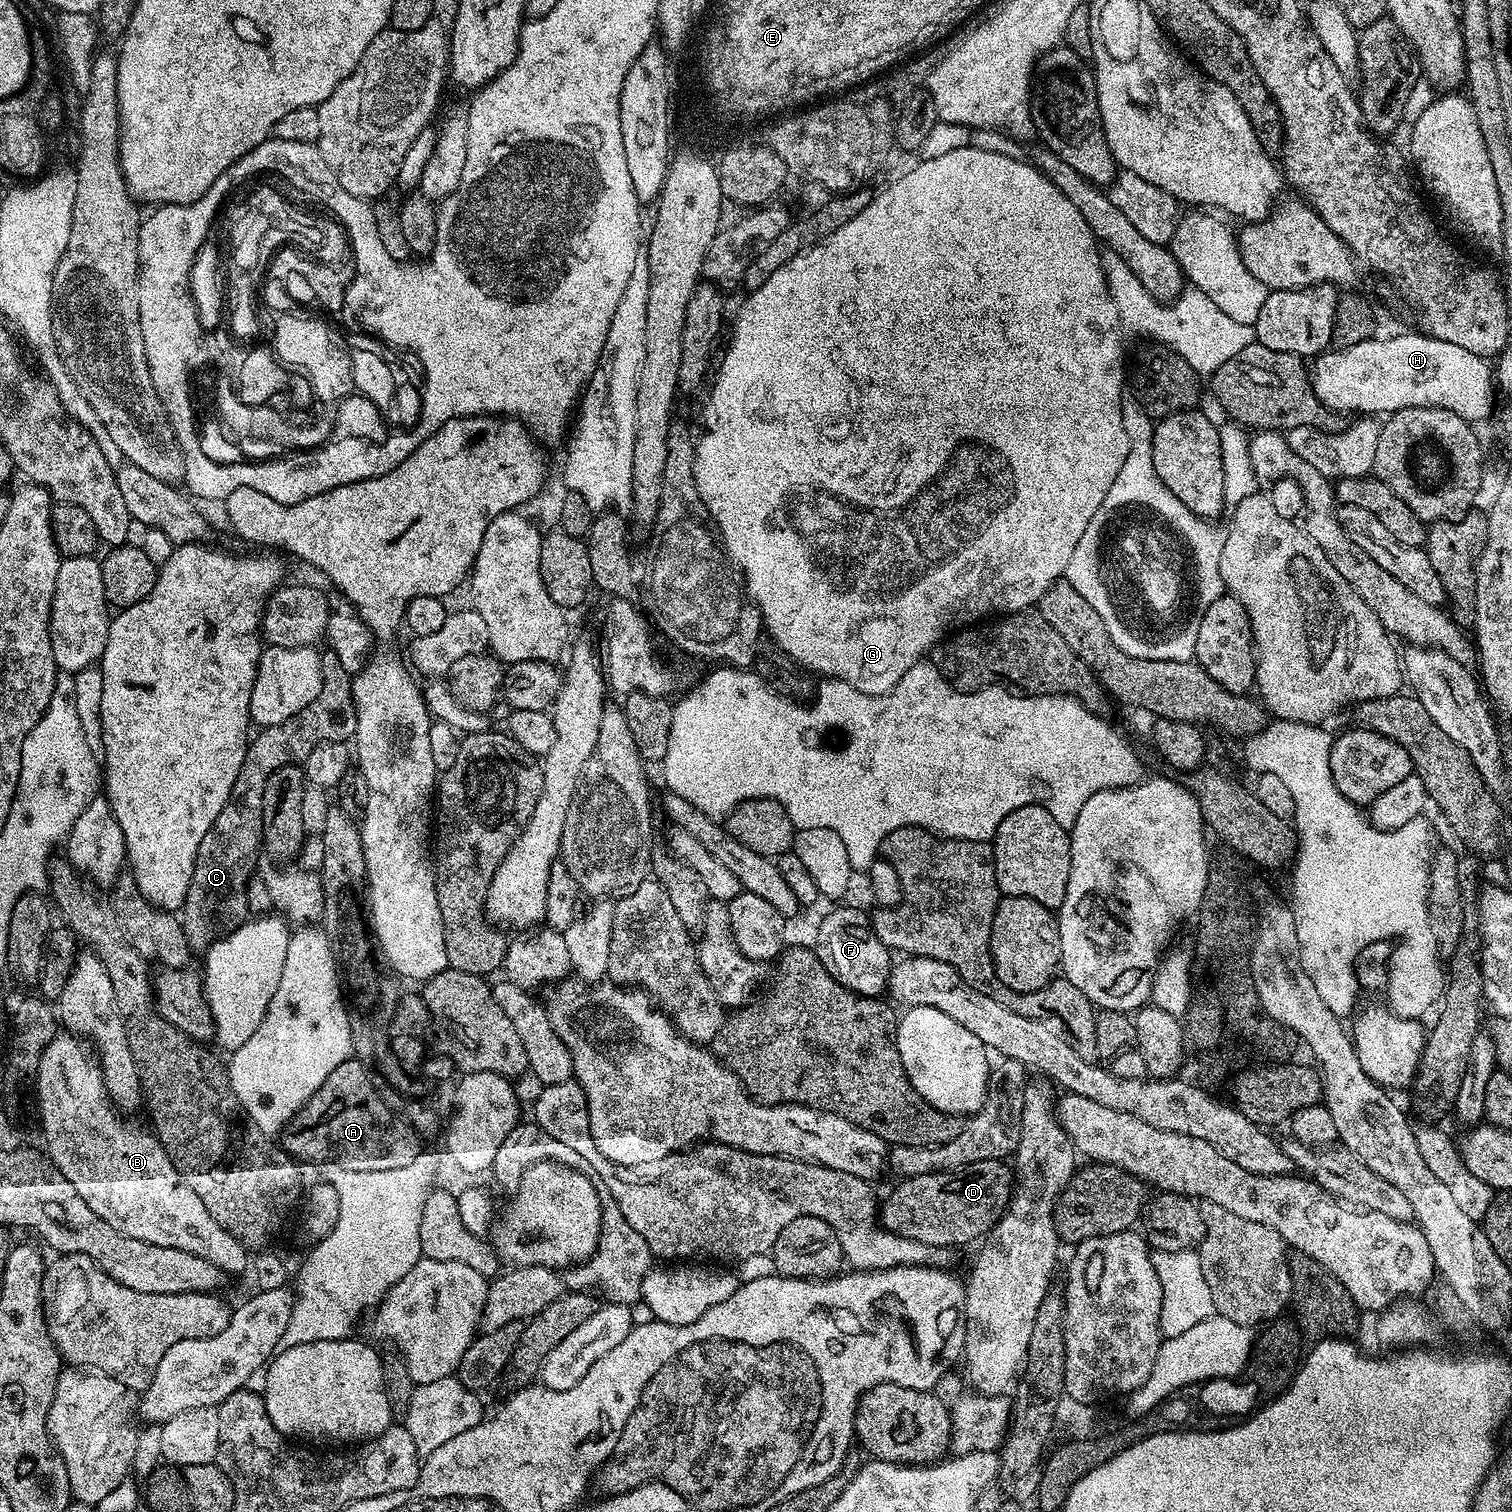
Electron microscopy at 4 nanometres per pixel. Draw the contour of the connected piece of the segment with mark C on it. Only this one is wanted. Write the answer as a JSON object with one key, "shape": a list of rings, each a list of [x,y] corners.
{"shape":[[[330,650],[320,652],[320,661],[322,662],[322,678],[324,685],[318,694],[318,698],[314,698],[314,702],[310,702],[310,706],[306,706],[306,710],[302,710],[298,714],[294,714],[294,718],[290,718],[286,722],[278,722],[269,728],[260,728],[259,731],[251,737],[248,749],[246,750],[246,758],[242,762],[242,770],[238,770],[238,778],[234,778],[234,790],[230,790],[230,798],[226,802],[226,806],[222,806],[222,814],[218,814],[218,818],[214,818],[214,826],[210,826],[210,830],[206,830],[206,838],[202,838],[202,846],[198,846],[198,854],[194,862],[194,874],[190,878],[190,890],[186,894],[186,902],[182,909],[182,923],[184,933],[188,939],[188,944],[194,950],[207,950],[216,940],[229,933],[232,929],[236,929],[240,924],[249,919],[246,892],[247,884],[254,876],[254,869],[257,867],[258,859],[256,860],[256,851],[259,853],[262,848],[264,838],[264,791],[266,790],[266,782],[270,778],[270,774],[274,774],[274,770],[278,770],[287,764],[303,765],[304,760],[309,756],[319,744],[325,742],[348,742],[355,737],[356,734],[356,707],[354,706],[354,694],[352,693],[352,678],[353,673],[346,670],[346,666],[342,666],[342,662],[338,662],[338,654],[334,654]]]}

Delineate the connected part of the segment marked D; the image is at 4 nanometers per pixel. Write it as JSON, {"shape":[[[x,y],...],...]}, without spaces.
{"shape":[[[987,1160],[974,1162],[965,1168],[956,1168],[952,1172],[931,1172],[901,1179],[900,1185],[885,1200],[883,1197],[882,1207],[878,1212],[879,1223],[894,1234],[929,1244],[935,1248],[952,1250],[955,1249],[955,1244],[968,1244],[976,1239],[979,1241],[987,1236],[988,1231],[1008,1209],[1014,1187],[1014,1172],[1009,1165],[1008,1168],[1006,1165],[1004,1160]]]}

